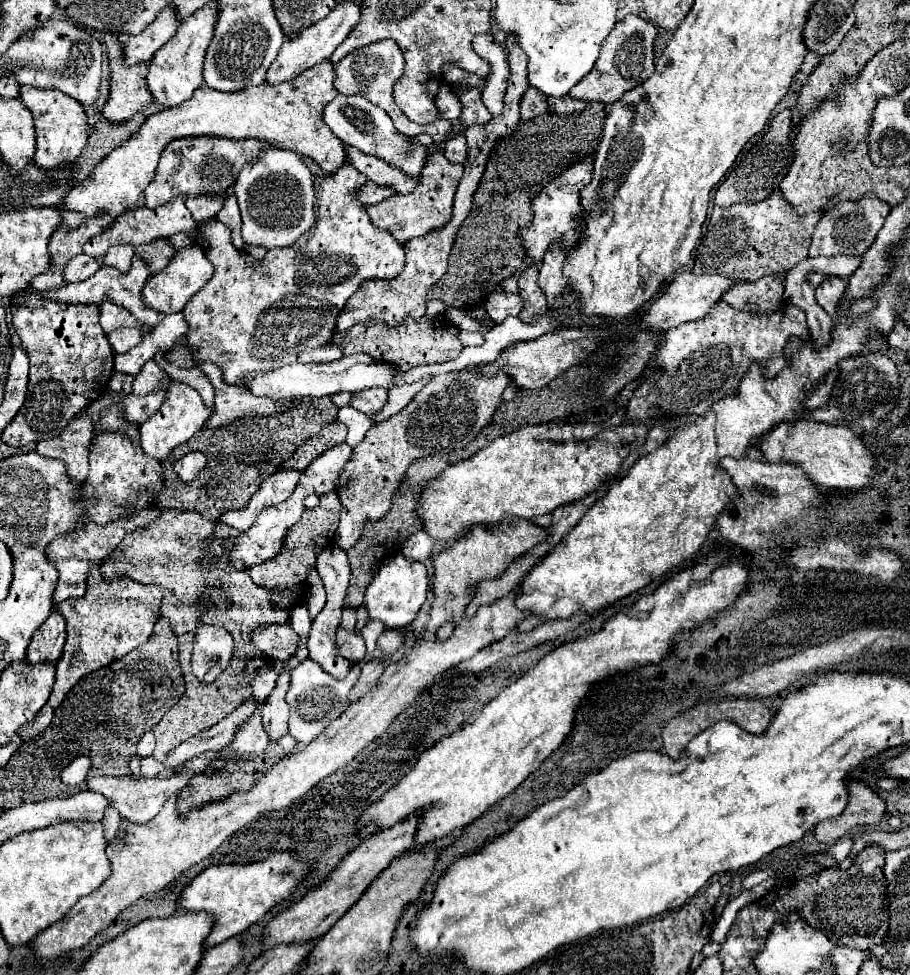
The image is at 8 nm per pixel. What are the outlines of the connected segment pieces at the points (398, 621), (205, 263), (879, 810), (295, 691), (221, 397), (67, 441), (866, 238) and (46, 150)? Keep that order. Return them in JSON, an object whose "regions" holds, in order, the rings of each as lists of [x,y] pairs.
{"regions":[[[[395,555],[387,559],[365,591],[365,607],[367,607],[369,619],[381,621],[387,629],[391,627],[401,629],[409,625],[427,599],[427,587],[429,587],[429,579],[423,563],[409,561],[403,555]]],[[[187,245],[183,251],[175,253],[175,257],[169,261],[169,265],[153,275],[145,287],[143,287],[143,299],[145,299],[145,305],[169,315],[169,313],[177,313],[177,311],[183,311],[185,303],[199,291],[207,285],[207,281],[213,277],[213,263],[205,257],[205,249],[201,245]]],[[[851,779],[847,783],[847,791],[849,803],[845,811],[837,817],[831,817],[815,825],[815,839],[819,843],[833,843],[849,833],[855,835],[857,829],[863,831],[865,827],[877,825],[883,819],[885,801],[877,793],[873,793],[867,785]]],[[[305,659],[303,663],[299,663],[291,671],[291,683],[289,683],[289,691],[287,691],[287,697],[285,697],[285,701],[291,709],[289,735],[293,735],[301,743],[309,743],[311,739],[315,739],[315,735],[319,735],[327,727],[327,721],[335,721],[349,707],[347,699],[349,699],[351,689],[355,687],[359,675],[361,675],[359,665],[353,665],[345,679],[335,679],[333,675],[325,673],[311,659]]],[[[210,362],[202,363],[201,370],[208,376],[215,387],[215,409],[207,419],[207,429],[219,429],[241,417],[271,417],[285,413],[293,407],[297,399],[271,399],[257,397],[247,387],[229,385],[222,379],[220,368]]],[[[81,411],[75,415],[69,425],[63,429],[63,433],[51,441],[39,441],[37,451],[43,457],[61,459],[67,465],[67,471],[71,479],[83,481],[89,471],[89,457],[81,457],[81,453],[87,453],[93,437],[93,419],[87,415],[87,411]]],[[[863,195],[855,201],[843,201],[835,205],[833,209],[825,211],[821,221],[817,223],[817,229],[813,233],[813,241],[809,247],[809,257],[819,255],[851,255],[851,249],[869,249],[875,241],[879,229],[883,227],[885,217],[889,215],[891,207],[883,203],[877,195]]],[[[29,85],[21,87],[21,101],[33,113],[35,133],[37,133],[37,151],[35,163],[41,169],[53,169],[59,165],[73,163],[87,143],[87,113],[79,101],[73,97],[55,91],[55,89],[35,89]]]]}

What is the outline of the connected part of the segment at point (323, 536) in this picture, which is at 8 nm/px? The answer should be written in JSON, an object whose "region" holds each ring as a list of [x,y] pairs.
{"region":[[[337,493],[321,495],[319,505],[315,509],[305,509],[301,519],[291,527],[291,531],[283,541],[283,551],[275,559],[269,559],[249,569],[251,579],[265,589],[277,589],[277,587],[297,589],[301,583],[305,583],[307,569],[315,565],[315,555],[319,555],[319,551],[327,547],[327,543],[333,543],[335,539],[335,531],[339,525],[339,511],[341,511],[341,501]]]}

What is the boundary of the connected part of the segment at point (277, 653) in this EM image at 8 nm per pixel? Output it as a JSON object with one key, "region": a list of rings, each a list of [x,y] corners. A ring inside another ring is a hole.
{"region":[[[289,623],[259,627],[251,633],[251,645],[267,659],[279,659],[279,661],[291,659],[295,655],[297,641],[299,637]]]}

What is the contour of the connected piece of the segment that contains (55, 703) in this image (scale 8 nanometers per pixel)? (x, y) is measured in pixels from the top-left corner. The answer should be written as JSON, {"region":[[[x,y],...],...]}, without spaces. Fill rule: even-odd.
{"region":[[[93,569],[87,579],[87,593],[79,599],[67,599],[63,603],[57,603],[57,611],[67,621],[67,647],[63,649],[63,659],[57,663],[57,675],[55,685],[51,691],[49,701],[43,705],[43,711],[31,719],[31,723],[25,723],[17,733],[21,741],[33,739],[37,733],[41,733],[53,719],[55,709],[61,705],[69,689],[87,673],[101,669],[115,659],[121,659],[129,651],[143,645],[149,635],[153,633],[153,625],[159,619],[159,607],[163,599],[165,589],[159,585],[141,585],[133,579],[113,579],[111,583],[105,583],[99,569]]]}

